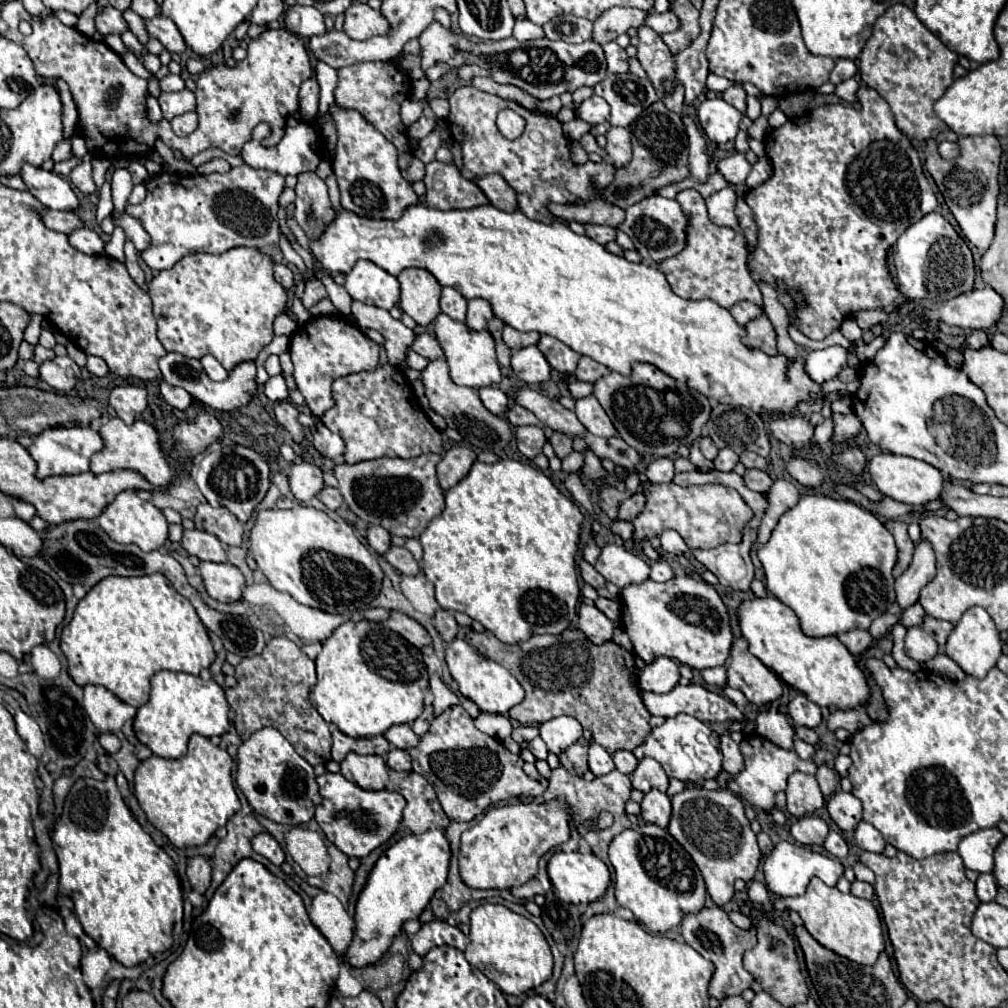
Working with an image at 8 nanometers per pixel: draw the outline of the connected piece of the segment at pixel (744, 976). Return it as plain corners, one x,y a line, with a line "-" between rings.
705,907
699,913
685,915
685,919
681,923
681,935
687,945
691,945
695,951
699,951
705,959
713,961
713,965
715,965
715,973
709,983
711,997
721,1001
731,995
741,995
743,989
751,987
753,977
751,977
751,973
745,971
741,959
743,959
743,953
747,949
753,949
757,943
757,929
755,927
739,929
729,921
729,917
723,909
719,909
719,907
707,909

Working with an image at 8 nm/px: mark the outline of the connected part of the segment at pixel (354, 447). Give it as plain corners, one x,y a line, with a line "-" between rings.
389,361
377,365
373,371
361,371
351,373
345,377
339,377
333,381
333,399
335,405
323,413
321,421
331,431
337,431
345,441
345,455
343,459
347,463
359,463
367,459
379,459
379,457
419,457
421,453
443,453
443,439
441,433
431,425
427,415
421,411
421,407
415,403
411,407
411,383
405,377
405,373
399,367
393,367

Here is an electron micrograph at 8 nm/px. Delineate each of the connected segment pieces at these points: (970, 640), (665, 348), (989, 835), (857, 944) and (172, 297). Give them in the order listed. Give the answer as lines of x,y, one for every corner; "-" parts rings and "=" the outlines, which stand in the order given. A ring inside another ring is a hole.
971,607
963,613
961,621
955,625
955,629
951,631
949,639
947,639
947,651
945,651
967,675
983,679
989,669
995,667
997,659
1001,657
1001,637
999,631
993,623
993,619
989,617
989,613
983,607
=
417,203
407,207
399,221
361,219
349,211
341,211
325,229
325,235
311,243
311,251
319,265
331,273
349,273
359,259
373,261
391,275
399,275
407,267
427,269
443,287
455,287
465,299
487,299
495,317
503,319
517,331
551,335
573,351
587,355
625,377
631,375
633,363
649,363
677,383
683,383
709,399
717,399
731,407
747,407
755,413
767,411
771,415
789,415
797,411
797,405
801,401
809,403
813,393
819,397
817,401
827,399
827,395
823,395
823,385
807,375
805,357
797,355
795,359
789,359
781,353
767,355
757,347
747,347
743,343
747,333
745,327
739,325
727,309
717,307
711,299
689,301
675,295
657,267
617,257
587,235
573,233
563,221
545,225
525,217
519,209
507,213
493,205
437,211
=
997,827
981,829
965,837
959,843
959,855
965,867
977,873
991,873
993,871
993,851
997,849
1003,837
1005,835
=
813,877
805,895
801,897
777,898
774,908
778,911
793,909
801,915
805,929
827,949
841,957
847,957
861,965
875,965
879,953
885,949
885,937
881,927
881,917
875,905
867,899
859,899
851,893
841,893
837,887
825,885
821,879
=
233,247
221,255
211,255
211,253
191,253
191,255
185,255
175,267
171,269
165,269
165,271
159,271
153,281
149,283
149,297
153,301
153,315
157,319
157,339
161,341
161,345
167,349
167,351
175,351
175,353
181,353
185,357
195,357
195,359
201,359
203,355
213,355
227,371
231,371
235,365
243,363
243,361
255,361
257,355
261,353
261,349
265,345
271,343
273,339
273,321
277,315
281,315
285,309
287,309
287,291
283,289
283,285
275,279
273,275
273,259
267,255
267,253
261,253
259,249
251,249
251,247

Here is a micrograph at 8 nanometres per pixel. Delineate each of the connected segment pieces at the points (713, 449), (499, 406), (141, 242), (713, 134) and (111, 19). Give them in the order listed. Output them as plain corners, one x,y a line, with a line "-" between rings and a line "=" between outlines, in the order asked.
707,435
707,437
701,437
701,441
699,441
699,449
701,449
701,453
703,453
707,459
715,459
717,453
719,453
717,445
713,443
713,439
709,439
709,435
=
481,387
479,389
479,397
483,401
483,405
493,413
493,415
503,415
507,411
507,395
497,389
497,387
=
123,215
117,223
119,223
119,227
123,227
125,235
133,241
137,251
145,251
149,247
149,235
147,235
147,231
141,227
141,223
137,219
133,219
131,215
=
725,99
703,101
697,113
703,133
715,143
733,141
743,117
743,113
737,111
733,105
729,105
=
111,5
105,7
97,17
95,17
95,27
101,35
111,35
111,33
117,33
117,35
123,35
127,31
127,23
121,15
121,11
113,9

